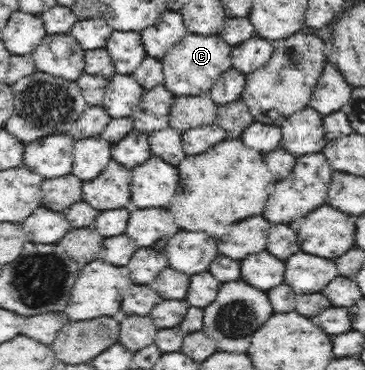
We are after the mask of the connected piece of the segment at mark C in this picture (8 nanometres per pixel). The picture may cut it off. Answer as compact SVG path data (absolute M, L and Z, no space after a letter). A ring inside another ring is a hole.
M187 33L183 40L161 59L163 84L176 96L201 95L209 92L221 75L233 68L232 51L233 46L227 44L220 33L211 36Z

